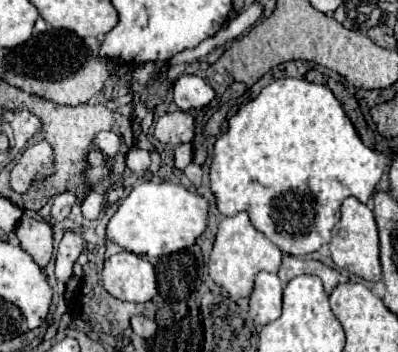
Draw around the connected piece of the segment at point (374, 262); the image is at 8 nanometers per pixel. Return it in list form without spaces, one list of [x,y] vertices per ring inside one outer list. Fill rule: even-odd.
[[[348,197],[342,203],[342,217],[334,225],[330,247],[332,247],[332,259],[340,269],[346,269],[366,281],[382,279],[382,269],[380,269],[380,259],[378,259],[376,221],[372,217],[372,211],[364,203],[360,203],[358,199]]]

